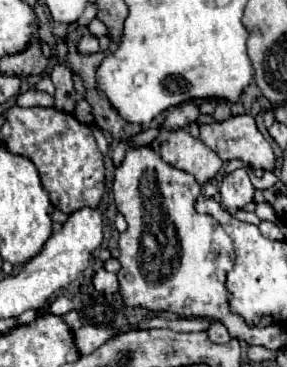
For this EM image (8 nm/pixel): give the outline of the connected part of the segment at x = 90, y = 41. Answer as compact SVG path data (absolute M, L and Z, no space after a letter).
M87 34L78 43L78 50L83 55L90 55L99 51L99 39L92 34Z

